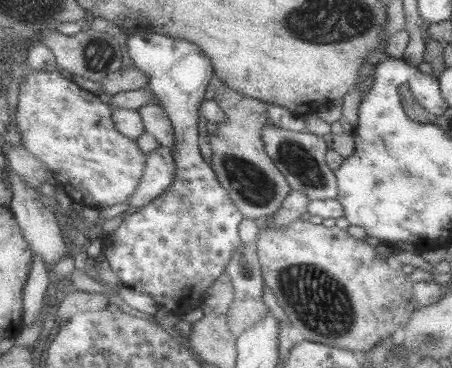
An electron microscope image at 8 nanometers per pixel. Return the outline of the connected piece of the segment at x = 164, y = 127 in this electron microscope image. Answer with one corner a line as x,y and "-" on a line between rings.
156,102
147,103
139,109
143,115
147,131
158,136
161,145
171,147
175,150
177,142
177,130
170,112
164,105
156,105

